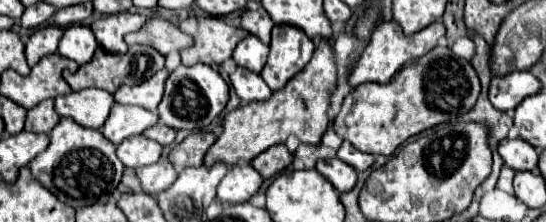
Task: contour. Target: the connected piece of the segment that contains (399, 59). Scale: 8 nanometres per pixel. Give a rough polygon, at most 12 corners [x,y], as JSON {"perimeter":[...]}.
{"perimeter":[[394,19],[374,29],[348,83],[388,83],[446,33],[440,21],[402,33]]}

